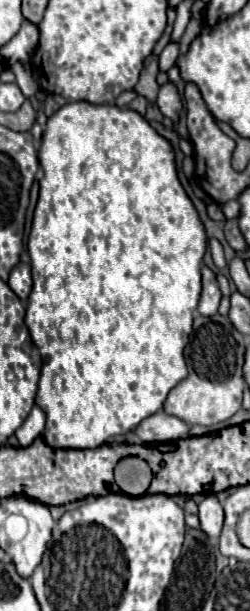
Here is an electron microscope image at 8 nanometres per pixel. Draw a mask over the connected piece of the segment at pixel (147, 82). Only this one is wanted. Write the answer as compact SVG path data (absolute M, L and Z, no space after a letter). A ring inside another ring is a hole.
M149 56L149 58L145 60L145 68L143 68L143 72L141 72L141 78L139 78L137 86L133 88L135 94L145 96L145 98L149 100L149 104L153 104L155 98L157 98L157 90L159 90L157 82L155 82L157 72L159 72L159 70L157 70L157 58L155 58L155 56Z

